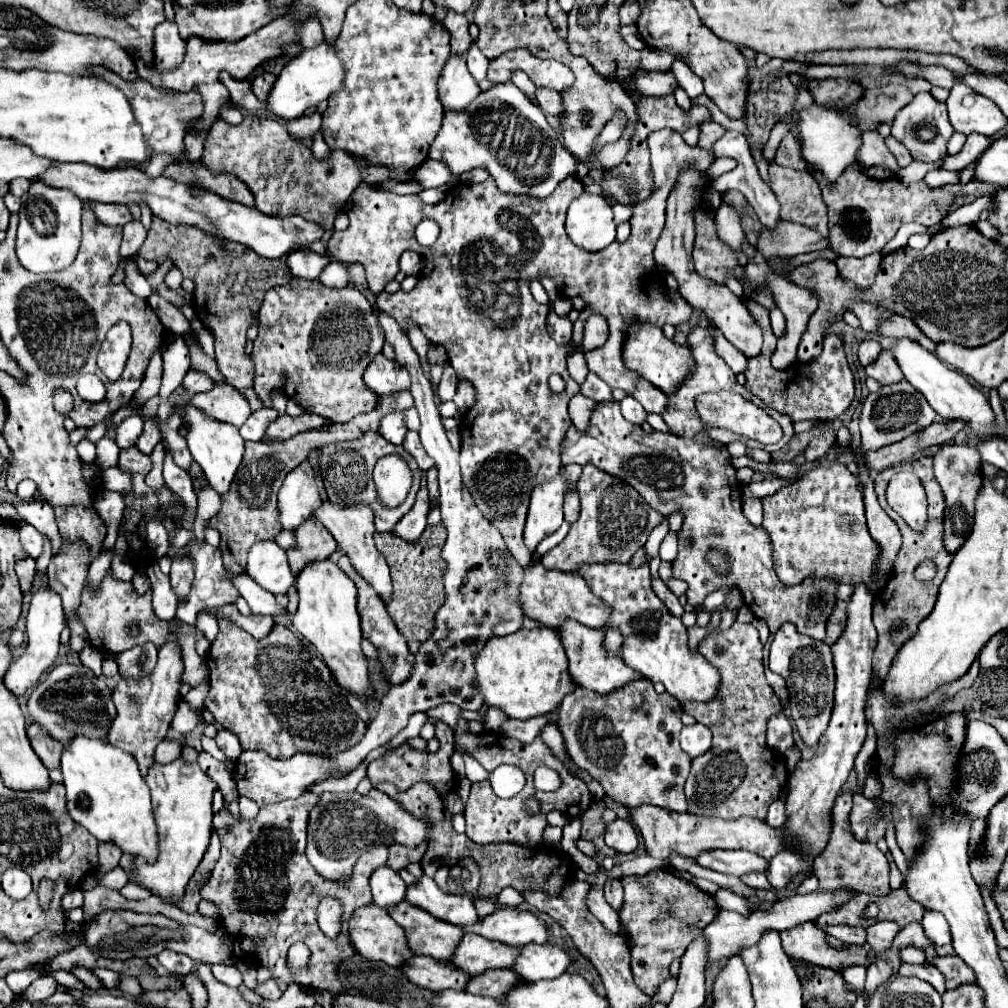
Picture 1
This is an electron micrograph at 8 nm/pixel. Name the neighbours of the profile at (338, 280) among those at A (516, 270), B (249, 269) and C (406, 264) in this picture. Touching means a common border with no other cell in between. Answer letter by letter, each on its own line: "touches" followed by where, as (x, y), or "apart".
A: touches (340, 261)
B: apart
C: apart

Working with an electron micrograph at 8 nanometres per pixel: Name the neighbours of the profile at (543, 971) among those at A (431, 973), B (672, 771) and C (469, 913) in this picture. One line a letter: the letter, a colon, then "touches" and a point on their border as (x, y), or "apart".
A: apart
B: apart
C: apart

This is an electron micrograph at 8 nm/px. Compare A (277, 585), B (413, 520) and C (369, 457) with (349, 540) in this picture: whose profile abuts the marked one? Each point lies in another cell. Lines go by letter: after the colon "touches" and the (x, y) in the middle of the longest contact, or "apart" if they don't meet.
A: apart
B: apart
C: touches (349, 506)

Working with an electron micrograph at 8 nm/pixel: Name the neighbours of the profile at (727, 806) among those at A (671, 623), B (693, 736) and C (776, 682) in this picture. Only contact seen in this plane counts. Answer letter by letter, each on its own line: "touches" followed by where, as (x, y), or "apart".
A: touches (720, 680)
B: touches (711, 739)
C: touches (774, 691)

